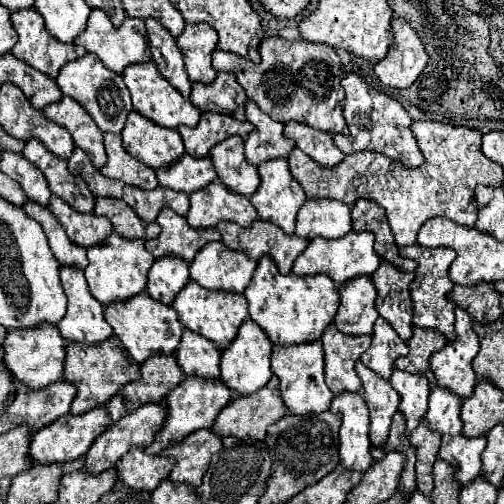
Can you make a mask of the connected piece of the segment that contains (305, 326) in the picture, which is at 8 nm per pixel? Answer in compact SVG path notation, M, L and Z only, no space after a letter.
M268 256L258 262L252 284L244 290L244 296L248 300L250 320L256 322L266 332L270 342L278 346L320 340L322 332L332 324L340 306L338 288L328 280L328 276L284 276Z

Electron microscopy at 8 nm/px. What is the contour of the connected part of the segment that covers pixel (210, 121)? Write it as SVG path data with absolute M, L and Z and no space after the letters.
M202 112L196 128L178 126L176 130L182 136L186 152L194 158L206 158L218 142L230 136L248 136L252 132L250 122L238 122L228 114L216 112Z

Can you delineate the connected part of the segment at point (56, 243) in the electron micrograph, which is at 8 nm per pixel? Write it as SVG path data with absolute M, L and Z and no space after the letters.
M28 200L24 204L24 212L42 226L42 230L44 230L44 234L48 238L50 250L54 252L60 266L74 266L74 268L80 268L80 270L86 268L86 264L88 264L86 250L82 250L80 246L76 246L76 244L72 244L68 240L64 228L54 218L54 214L48 212L48 208L42 208L42 206Z

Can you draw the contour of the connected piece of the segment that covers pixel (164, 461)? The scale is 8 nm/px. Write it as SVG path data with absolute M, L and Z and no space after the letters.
M134 446L114 466L116 476L118 476L118 480L122 484L126 484L126 486L130 486L134 490L148 490L148 492L158 488L158 484L164 478L168 478L172 468L174 468L172 458L150 456L138 446Z

